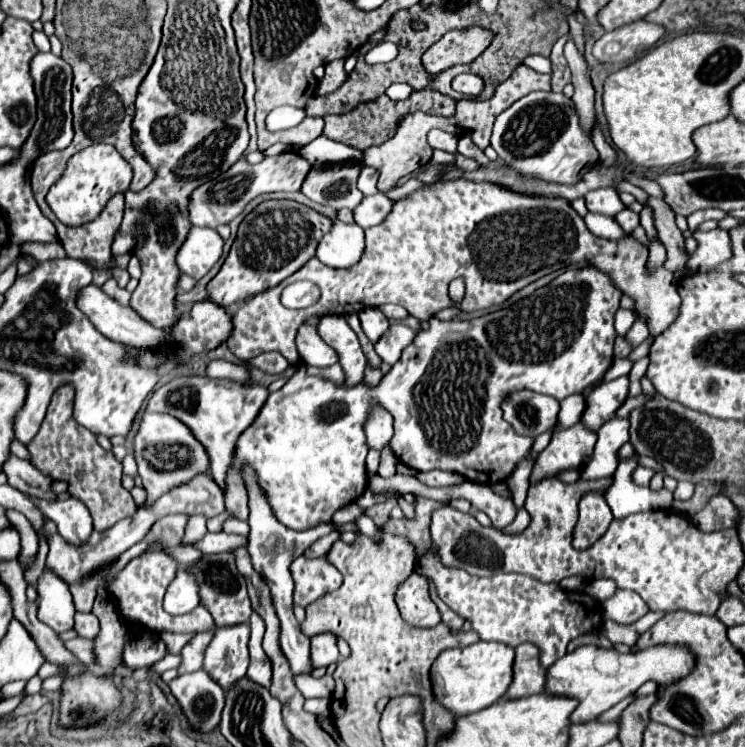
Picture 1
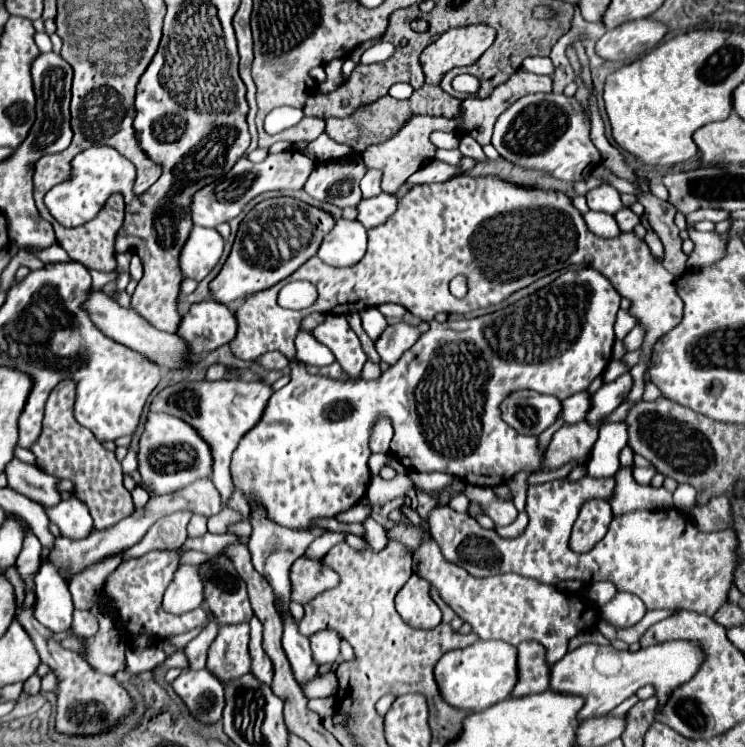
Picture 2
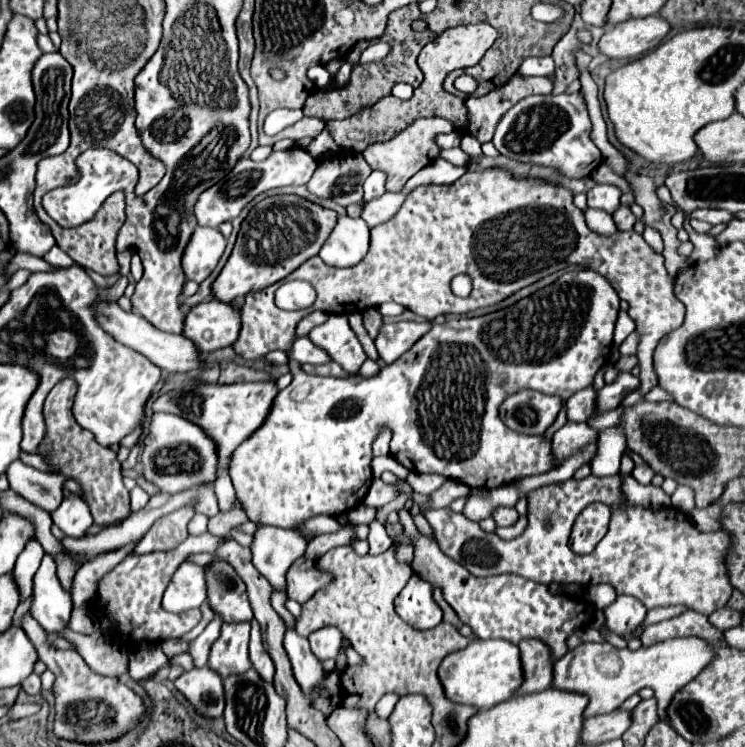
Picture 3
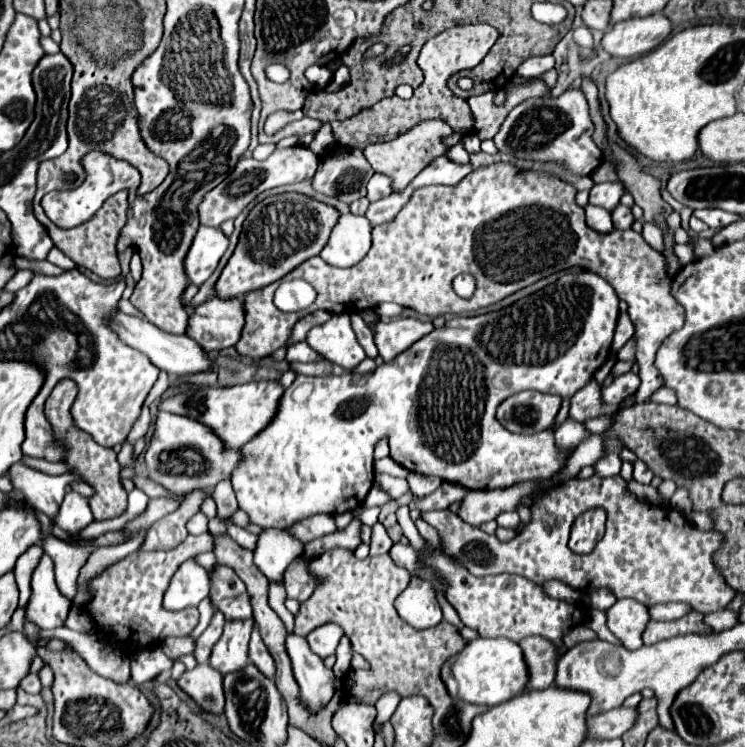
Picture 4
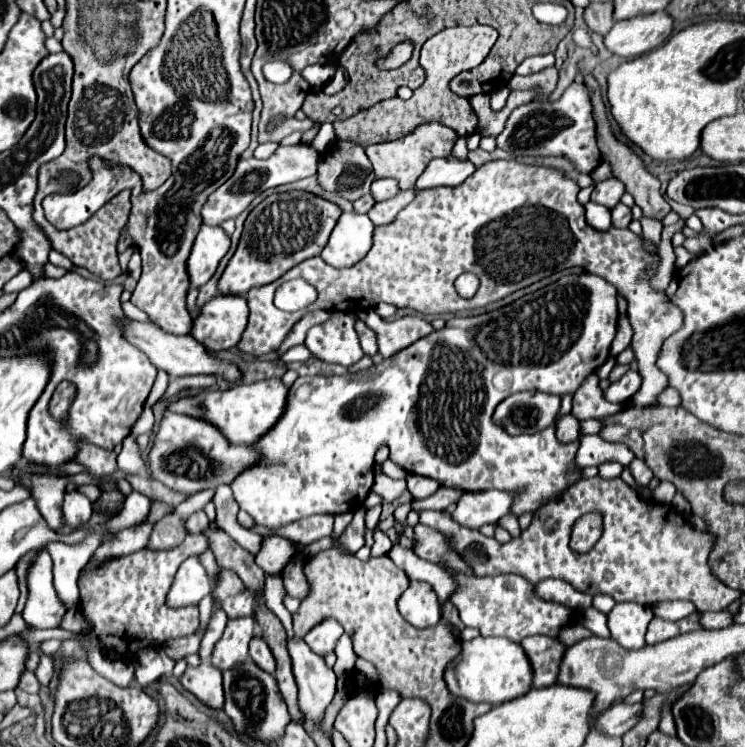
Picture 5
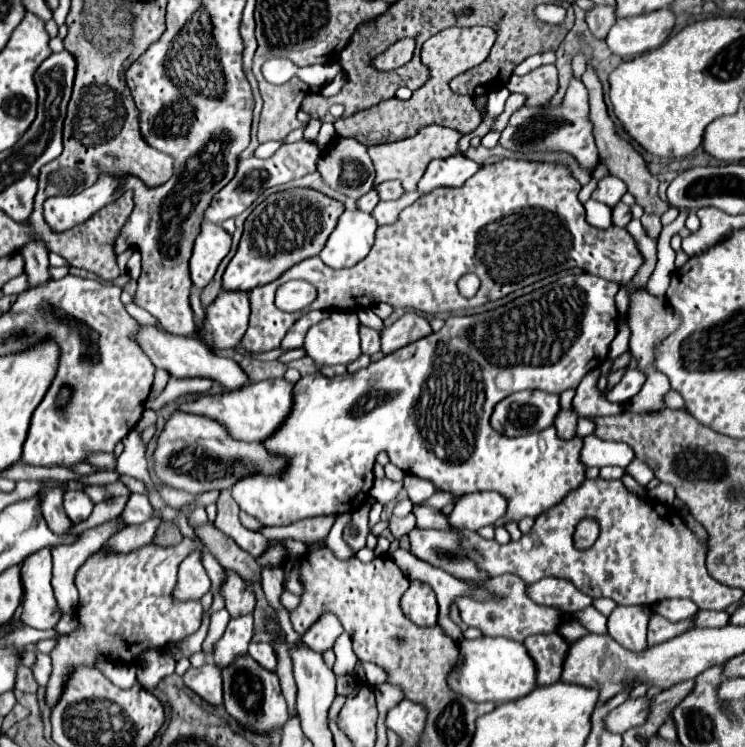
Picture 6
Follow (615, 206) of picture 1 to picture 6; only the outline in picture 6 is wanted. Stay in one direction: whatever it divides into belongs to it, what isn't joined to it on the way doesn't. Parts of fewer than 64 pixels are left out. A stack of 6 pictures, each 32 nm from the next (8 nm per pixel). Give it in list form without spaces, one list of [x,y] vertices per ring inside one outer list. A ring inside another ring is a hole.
[[[606,176],[606,178],[602,178],[598,182],[596,190],[592,192],[592,198],[612,208],[616,202],[620,202],[620,198],[622,198],[624,192],[626,192],[626,184],[620,178]]]

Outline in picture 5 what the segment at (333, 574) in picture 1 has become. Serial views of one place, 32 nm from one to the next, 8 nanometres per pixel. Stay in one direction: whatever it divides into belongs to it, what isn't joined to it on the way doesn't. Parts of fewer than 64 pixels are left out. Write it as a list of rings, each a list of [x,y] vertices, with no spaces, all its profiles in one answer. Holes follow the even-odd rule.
[[[294,560],[292,564],[288,564],[288,568],[282,572],[282,578],[284,578],[284,588],[288,596],[304,600],[310,594],[310,584],[306,580],[302,560]]]

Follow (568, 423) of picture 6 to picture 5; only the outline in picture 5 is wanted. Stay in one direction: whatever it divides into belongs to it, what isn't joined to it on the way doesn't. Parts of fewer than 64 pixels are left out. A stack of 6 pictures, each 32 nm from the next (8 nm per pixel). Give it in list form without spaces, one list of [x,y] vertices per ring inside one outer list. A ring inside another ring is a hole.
[[[572,414],[560,418],[560,420],[556,422],[556,438],[558,438],[558,442],[562,442],[562,444],[578,442],[578,440],[582,438],[580,422],[578,422]]]

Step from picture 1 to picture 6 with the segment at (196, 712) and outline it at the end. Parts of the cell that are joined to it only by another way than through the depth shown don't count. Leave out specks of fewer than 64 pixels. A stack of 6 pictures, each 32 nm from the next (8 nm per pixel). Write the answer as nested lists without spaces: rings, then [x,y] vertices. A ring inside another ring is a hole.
[[[206,662],[200,668],[190,666],[182,678],[186,688],[196,692],[202,700],[212,706],[222,706],[222,674],[212,662]]]

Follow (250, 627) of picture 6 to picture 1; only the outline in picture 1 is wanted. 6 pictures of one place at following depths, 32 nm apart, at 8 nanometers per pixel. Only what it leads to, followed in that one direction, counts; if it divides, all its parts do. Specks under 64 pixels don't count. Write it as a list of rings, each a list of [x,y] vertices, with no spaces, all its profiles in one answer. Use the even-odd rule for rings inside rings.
[[[248,624],[216,628],[214,638],[204,652],[202,670],[208,672],[212,680],[222,686],[224,692],[228,692],[248,668],[248,638]]]

